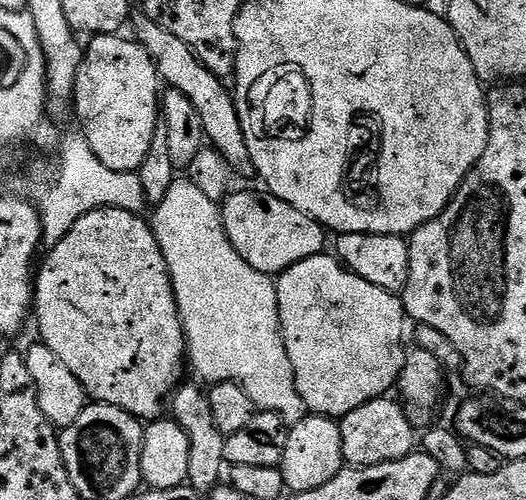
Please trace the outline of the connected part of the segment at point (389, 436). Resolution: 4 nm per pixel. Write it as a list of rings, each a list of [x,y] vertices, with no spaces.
[[[393,396],[377,397],[364,403],[364,407],[356,407],[356,411],[341,418],[340,424],[342,460],[347,466],[355,469],[376,467],[380,463],[392,463],[415,452],[416,427],[408,419],[405,409]]]

